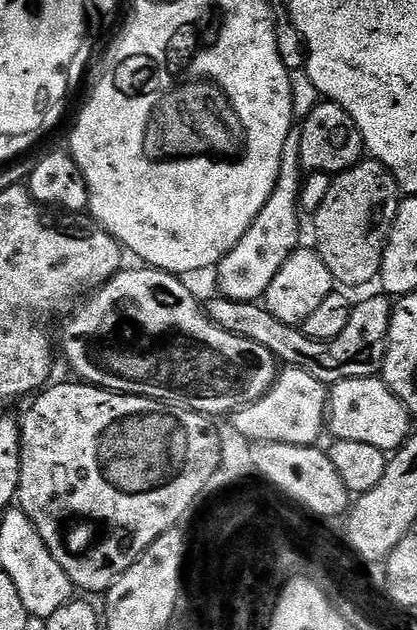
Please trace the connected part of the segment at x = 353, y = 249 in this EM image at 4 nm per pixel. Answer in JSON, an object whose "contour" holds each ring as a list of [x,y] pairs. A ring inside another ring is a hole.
{"contour":[[[363,158],[331,179],[328,198],[324,198],[317,212],[313,213],[312,220],[314,236],[318,239],[318,244],[316,243],[318,257],[324,262],[324,266],[328,266],[328,270],[339,285],[347,284],[350,288],[358,288],[361,284],[375,283],[378,280],[386,240],[390,237],[390,227],[394,225],[399,203],[399,186],[393,174],[379,160]]]}

